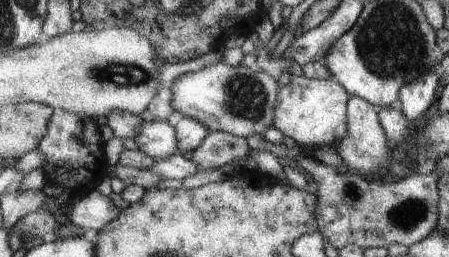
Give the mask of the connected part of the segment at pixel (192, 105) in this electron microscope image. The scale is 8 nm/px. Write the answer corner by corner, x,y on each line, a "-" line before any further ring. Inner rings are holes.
224,62
178,77
171,87
173,98
170,102
177,116
194,118
210,132
220,130
249,139
250,135
263,135
273,127
280,87
266,72
243,64
230,67

